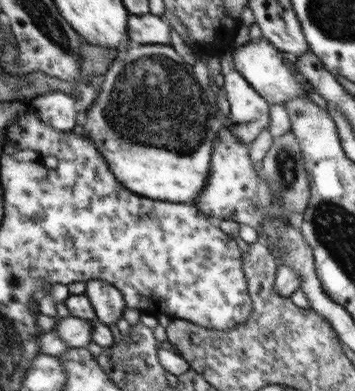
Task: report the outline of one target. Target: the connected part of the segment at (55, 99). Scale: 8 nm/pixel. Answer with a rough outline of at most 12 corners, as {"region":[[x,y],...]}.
{"region":[[50,92],[31,108],[60,132],[78,129],[76,98]]}

